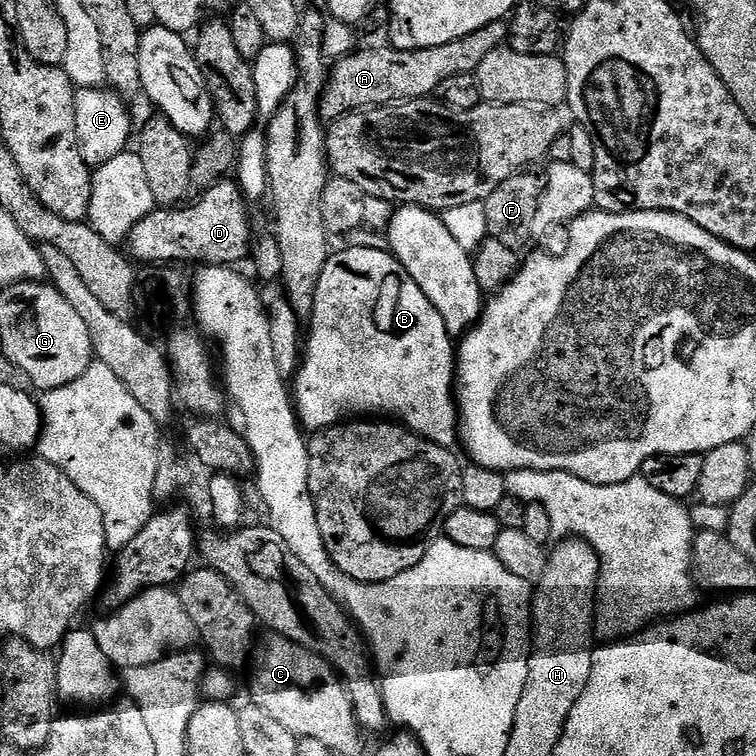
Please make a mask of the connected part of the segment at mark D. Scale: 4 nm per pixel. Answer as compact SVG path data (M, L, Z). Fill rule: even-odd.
M225 178L212 188L205 188L198 197L200 201L193 208L176 206L169 210L160 206L142 218L126 241L131 259L136 262L141 260L144 264L156 264L161 260L164 266L184 262L180 260L197 260L200 266L236 266L239 260L247 261L250 256L249 205L239 185Z

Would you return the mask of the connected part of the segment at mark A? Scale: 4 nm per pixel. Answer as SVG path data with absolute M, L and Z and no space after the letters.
M507 19L495 20L482 30L474 30L474 34L466 34L466 38L458 38L454 42L446 42L446 46L434 46L422 50L406 50L400 52L391 46L372 48L369 52L357 50L349 56L331 65L324 92L320 95L320 114L325 121L340 120L352 112L363 112L366 108L382 108L390 104L403 104L406 100L423 100L431 97L442 82L455 76L467 76L475 73L478 67L492 51L505 47L508 42Z

